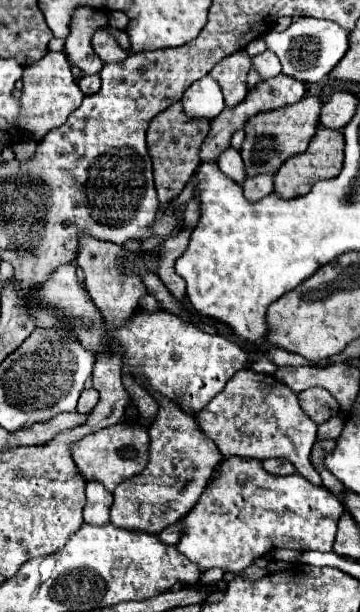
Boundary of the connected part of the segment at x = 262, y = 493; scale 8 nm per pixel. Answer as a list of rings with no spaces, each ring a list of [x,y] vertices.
[[[230,456],[222,460],[218,468],[218,476],[212,478],[202,492],[196,506],[184,516],[184,530],[180,532],[180,540],[176,544],[178,552],[182,552],[190,562],[200,566],[200,572],[210,568],[220,568],[224,572],[242,574],[254,560],[276,548],[290,548],[298,552],[318,550],[332,552],[336,538],[338,520],[344,513],[342,503],[324,486],[310,484],[304,476],[274,476],[262,468],[258,460],[246,460],[240,456]]]

